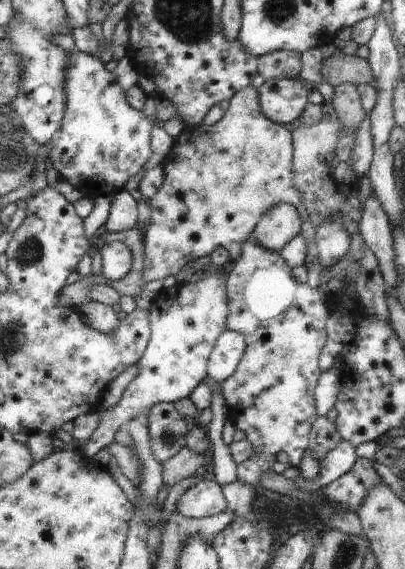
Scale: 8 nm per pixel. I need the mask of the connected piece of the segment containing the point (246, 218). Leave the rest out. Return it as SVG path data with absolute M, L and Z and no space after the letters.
M253 85L231 99L227 115L219 123L186 126L175 138L175 151L171 152L169 161L164 165L166 179L152 197L152 217L145 236L147 281L177 276L192 262L212 256L223 247L234 255L233 262L241 259L243 245L253 237L266 213L281 203L295 205L303 221L307 221L310 213L295 181L295 152L292 128L267 117L260 89Z

